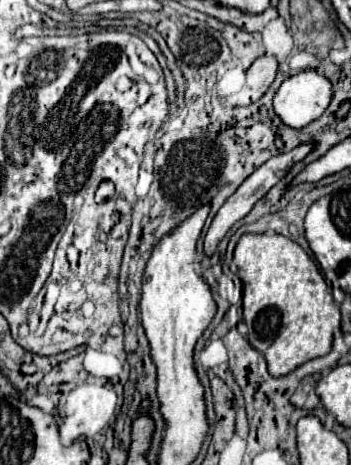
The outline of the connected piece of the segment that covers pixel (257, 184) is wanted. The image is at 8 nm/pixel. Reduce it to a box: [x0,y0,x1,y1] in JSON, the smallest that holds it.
[204,142,314,256]

